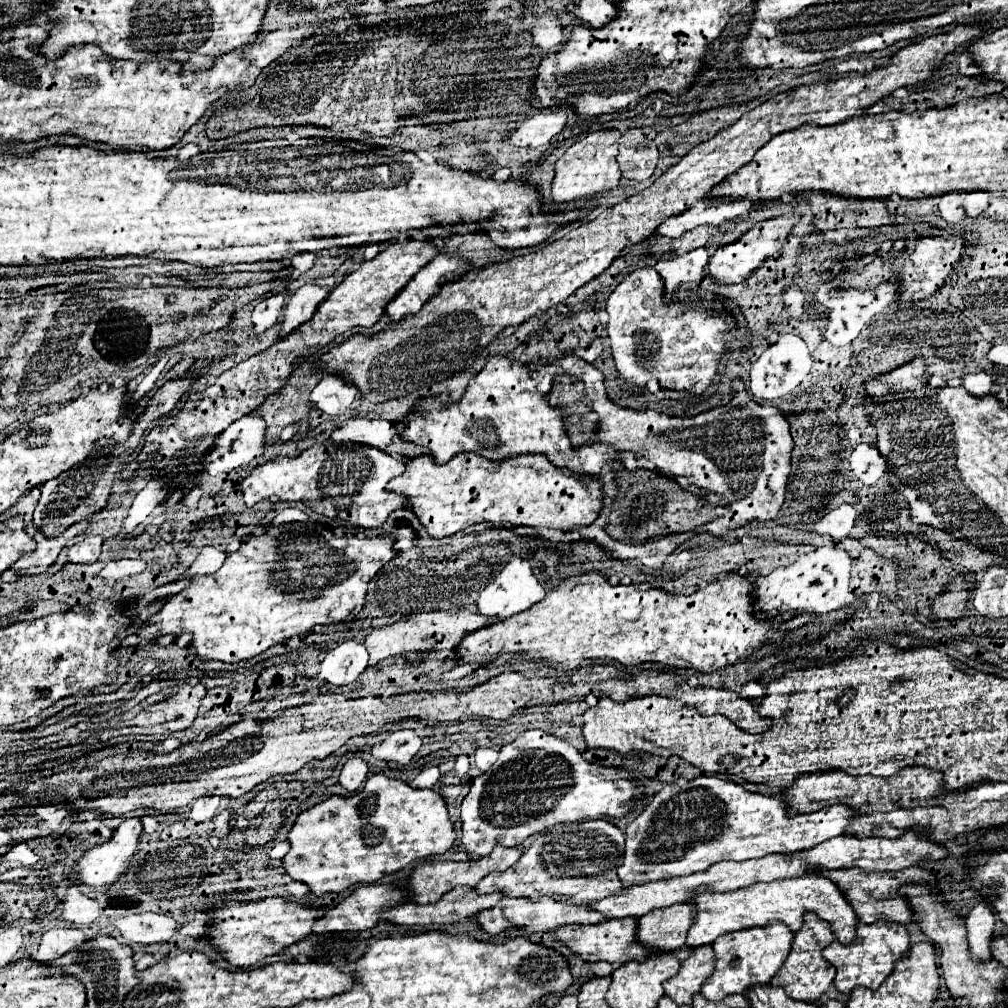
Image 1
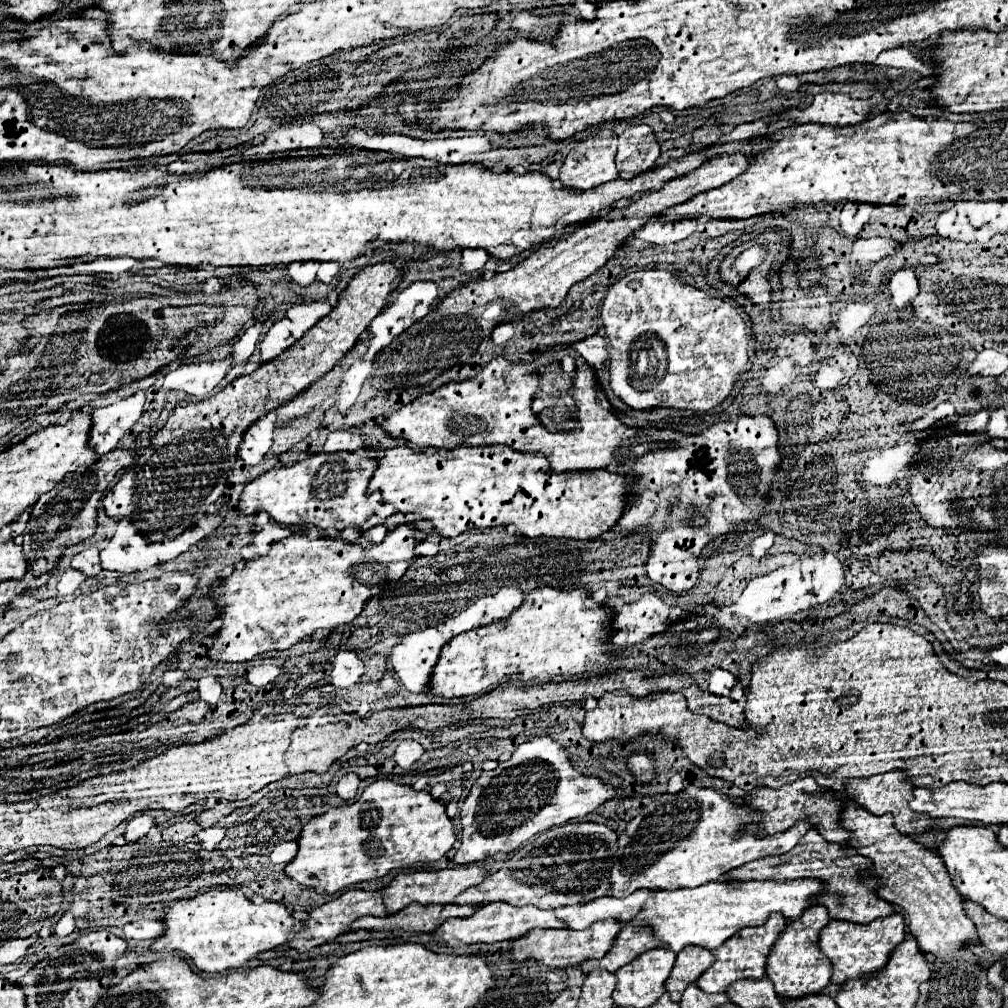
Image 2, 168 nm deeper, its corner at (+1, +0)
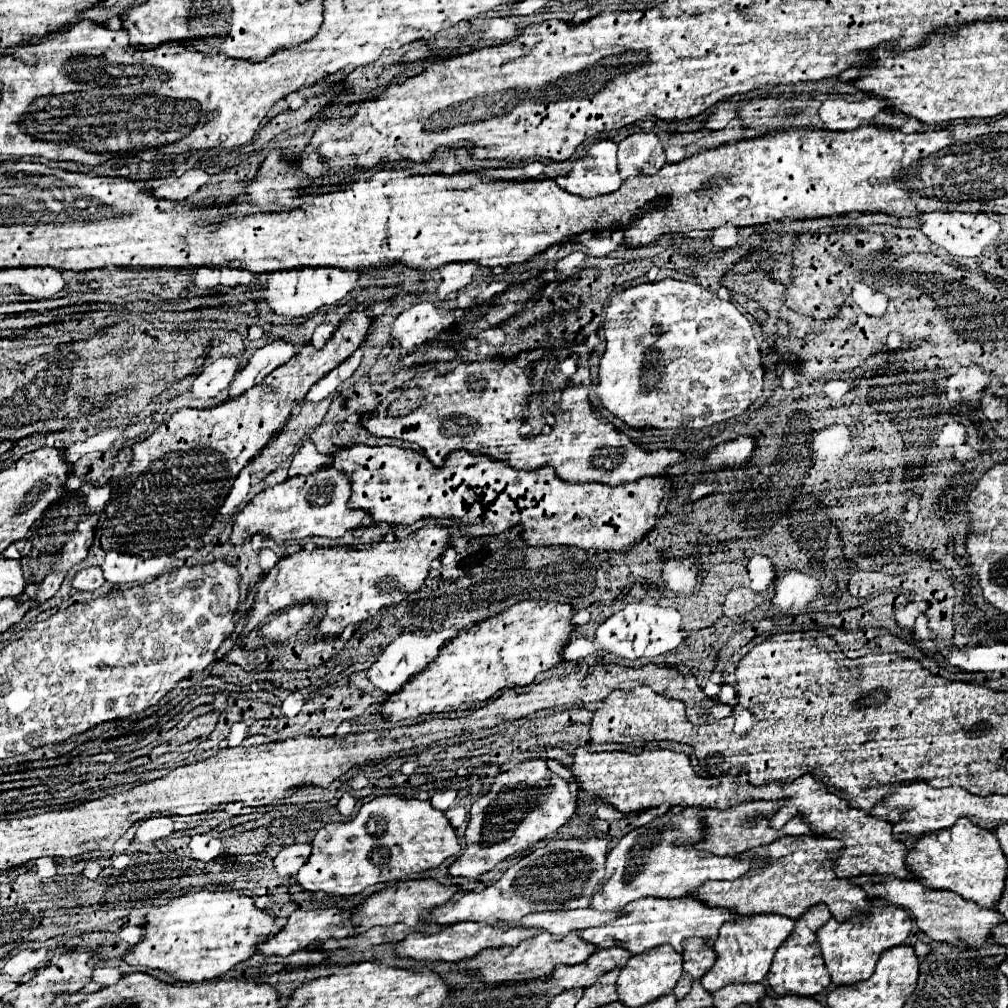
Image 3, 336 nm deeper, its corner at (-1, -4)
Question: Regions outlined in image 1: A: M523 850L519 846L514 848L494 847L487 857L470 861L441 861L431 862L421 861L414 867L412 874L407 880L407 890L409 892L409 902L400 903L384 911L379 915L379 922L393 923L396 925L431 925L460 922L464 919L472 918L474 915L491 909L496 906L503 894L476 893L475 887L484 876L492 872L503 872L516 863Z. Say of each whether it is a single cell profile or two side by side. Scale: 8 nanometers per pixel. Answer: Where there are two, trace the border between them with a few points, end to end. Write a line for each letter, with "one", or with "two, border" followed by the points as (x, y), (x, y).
A: two, border (474, 888), (465, 885), (456, 886), (448, 890), (436, 902), (428, 904), (410, 901)

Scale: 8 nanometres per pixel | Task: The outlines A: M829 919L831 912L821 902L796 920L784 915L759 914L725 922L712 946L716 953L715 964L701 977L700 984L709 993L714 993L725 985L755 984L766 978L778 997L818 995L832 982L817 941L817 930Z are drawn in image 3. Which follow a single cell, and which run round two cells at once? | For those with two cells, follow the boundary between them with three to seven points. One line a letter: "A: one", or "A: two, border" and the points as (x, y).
A: two, border (795, 920), (788, 937), (776, 949), (766, 972), (766, 977)

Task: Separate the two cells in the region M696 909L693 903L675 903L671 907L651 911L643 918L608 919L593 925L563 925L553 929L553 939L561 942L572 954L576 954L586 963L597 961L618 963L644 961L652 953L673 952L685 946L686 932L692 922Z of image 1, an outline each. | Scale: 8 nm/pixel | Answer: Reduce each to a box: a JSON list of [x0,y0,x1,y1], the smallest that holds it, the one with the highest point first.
[[634,902,695,953],[552,918,652,965]]

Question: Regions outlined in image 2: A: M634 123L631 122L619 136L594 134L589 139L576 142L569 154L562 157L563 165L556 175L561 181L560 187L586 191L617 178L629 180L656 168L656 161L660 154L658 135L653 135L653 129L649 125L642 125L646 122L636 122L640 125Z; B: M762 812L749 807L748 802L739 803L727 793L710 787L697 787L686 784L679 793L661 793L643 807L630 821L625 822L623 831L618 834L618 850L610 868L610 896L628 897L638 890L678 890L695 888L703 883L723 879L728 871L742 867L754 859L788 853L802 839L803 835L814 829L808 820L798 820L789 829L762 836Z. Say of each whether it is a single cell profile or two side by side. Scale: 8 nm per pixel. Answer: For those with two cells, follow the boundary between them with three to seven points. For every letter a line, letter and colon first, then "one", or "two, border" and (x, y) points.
A: two, border (618, 136), (614, 162), (619, 177)
B: one

